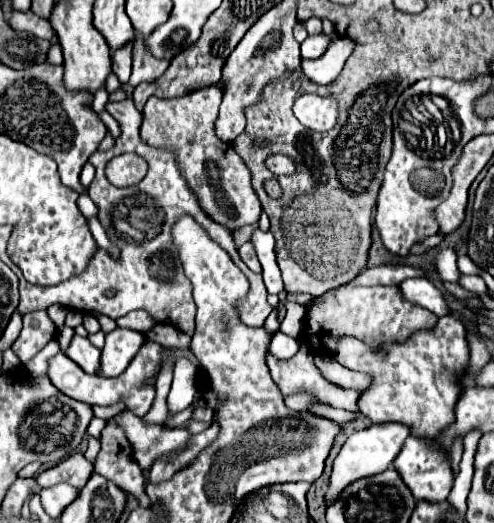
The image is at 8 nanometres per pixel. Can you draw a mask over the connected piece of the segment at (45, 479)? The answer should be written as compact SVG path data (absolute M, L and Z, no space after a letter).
M73 453L71 457L63 459L55 467L41 471L35 479L41 487L53 487L57 483L69 483L69 485L81 489L87 483L91 473L93 473L93 465L83 457L83 453Z

